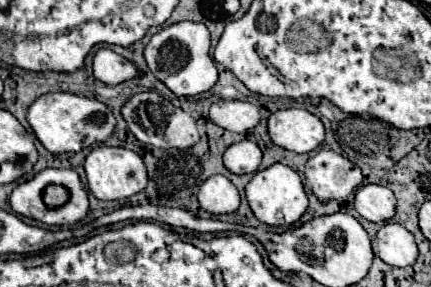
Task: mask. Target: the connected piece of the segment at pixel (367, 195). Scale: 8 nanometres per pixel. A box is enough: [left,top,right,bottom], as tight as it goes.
[355,184,395,222]

